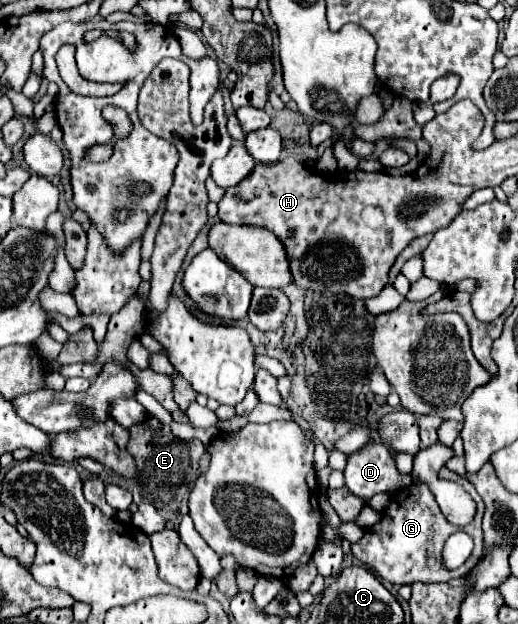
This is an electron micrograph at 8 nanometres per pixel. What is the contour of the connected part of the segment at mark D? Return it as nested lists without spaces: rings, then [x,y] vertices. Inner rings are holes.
[[[367,443],[347,457],[343,469],[345,485],[369,501],[375,493],[393,491],[395,485],[411,483],[411,475],[401,475],[395,467],[391,449],[385,443]]]

